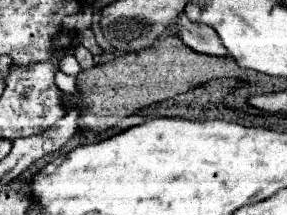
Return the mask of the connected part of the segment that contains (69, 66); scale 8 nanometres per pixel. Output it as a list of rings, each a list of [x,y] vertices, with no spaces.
[[[66,54],[66,56],[62,58],[62,62],[60,62],[60,70],[62,70],[64,74],[70,74],[70,76],[78,76],[82,68],[80,68],[78,60],[76,60],[72,54]]]

